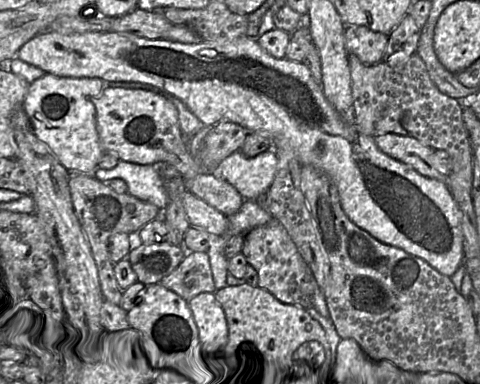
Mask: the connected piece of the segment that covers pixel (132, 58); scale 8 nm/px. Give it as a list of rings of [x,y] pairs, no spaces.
[[[43,32],[26,42],[16,58],[57,77],[100,78],[106,83],[147,84],[181,100],[205,127],[229,121],[248,132],[265,135],[273,147],[292,150],[301,165],[311,165],[326,174],[337,187],[347,217],[378,241],[423,259],[448,277],[464,263],[462,212],[447,185],[421,175],[411,166],[382,152],[374,137],[360,133],[354,125],[347,124],[342,119],[308,67],[285,57],[277,59],[271,56],[254,37],[246,35],[224,43],[201,41],[185,44],[114,32]]]

